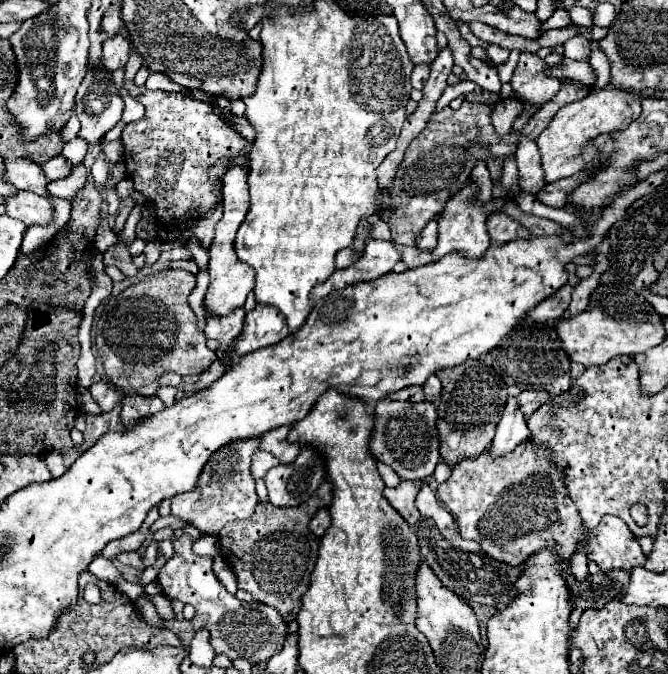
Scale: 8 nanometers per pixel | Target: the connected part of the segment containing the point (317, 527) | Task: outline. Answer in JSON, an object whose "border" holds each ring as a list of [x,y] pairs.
{"border":[[[323,508],[315,514],[315,518],[309,522],[309,530],[315,534],[315,536],[323,536],[325,530],[331,526],[331,516],[329,516],[329,510]]]}

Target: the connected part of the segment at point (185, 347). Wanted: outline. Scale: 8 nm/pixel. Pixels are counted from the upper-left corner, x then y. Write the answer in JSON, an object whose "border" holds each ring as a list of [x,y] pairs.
{"border":[[[161,270],[157,274],[147,276],[143,282],[137,282],[123,290],[117,296],[109,296],[97,310],[95,318],[95,344],[99,358],[103,362],[105,374],[109,382],[127,392],[127,394],[141,394],[151,396],[155,394],[155,388],[159,386],[159,376],[165,372],[175,374],[201,374],[207,370],[215,360],[217,354],[207,348],[205,334],[197,328],[197,318],[187,302],[189,294],[195,288],[195,274],[187,270]]]}

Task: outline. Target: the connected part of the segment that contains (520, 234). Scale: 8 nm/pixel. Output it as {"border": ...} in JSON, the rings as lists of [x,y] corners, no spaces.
{"border":[[[495,212],[487,216],[487,230],[491,236],[491,244],[497,244],[497,246],[517,238],[533,238],[533,234],[525,226],[509,218],[505,212]]]}

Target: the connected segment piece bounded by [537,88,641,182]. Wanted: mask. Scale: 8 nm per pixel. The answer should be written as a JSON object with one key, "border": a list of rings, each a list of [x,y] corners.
{"border":[[[617,88],[591,90],[591,94],[585,96],[583,100],[563,106],[559,114],[555,114],[551,124],[537,138],[541,164],[545,170],[545,182],[557,182],[561,178],[585,170],[599,154],[599,150],[591,146],[591,140],[597,138],[599,134],[613,134],[617,130],[625,130],[639,114],[641,114],[641,96]]]}

